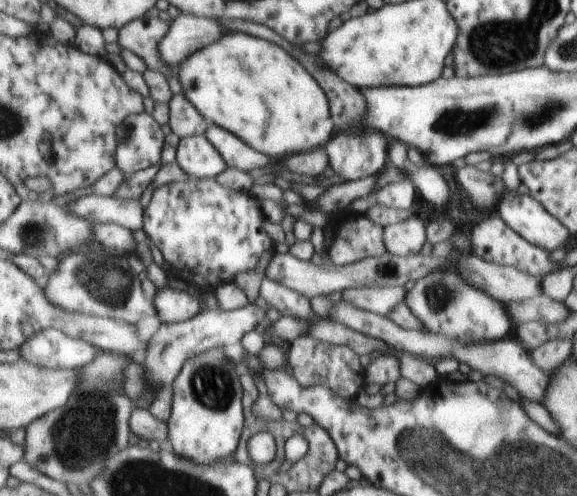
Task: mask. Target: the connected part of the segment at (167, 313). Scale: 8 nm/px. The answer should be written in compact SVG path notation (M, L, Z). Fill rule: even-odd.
M161 287L156 289L154 304L159 312L159 323L181 323L191 319L200 312L201 301L186 293L186 291Z

